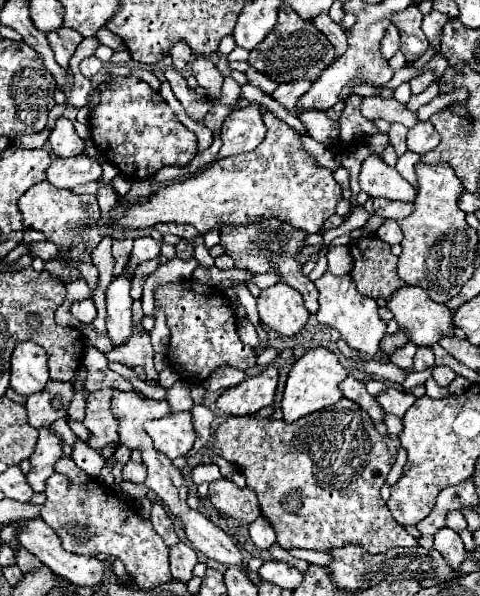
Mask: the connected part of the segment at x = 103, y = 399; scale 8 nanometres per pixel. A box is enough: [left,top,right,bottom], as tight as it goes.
[84,390,118,450]

